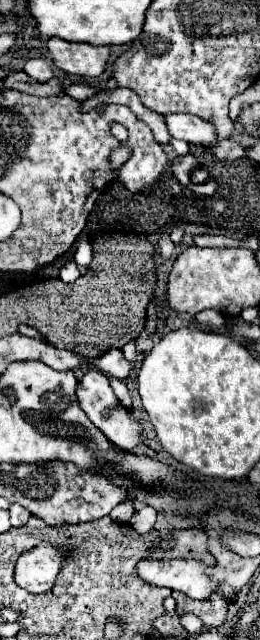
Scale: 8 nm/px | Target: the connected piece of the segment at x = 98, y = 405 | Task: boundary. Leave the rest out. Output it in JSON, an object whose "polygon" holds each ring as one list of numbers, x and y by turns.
{"polygon":[[90,370,86,372,80,382,78,382,78,388,76,388,76,398,78,398,78,404,80,408,84,410,84,414,88,416,88,420,98,428,102,430,102,434,116,446,120,446,122,450,132,450,136,446,140,446,142,442,142,426,140,422,134,418,134,414,130,414,126,408,120,406,118,398,114,396,110,384,108,384,108,378,98,370]]}

